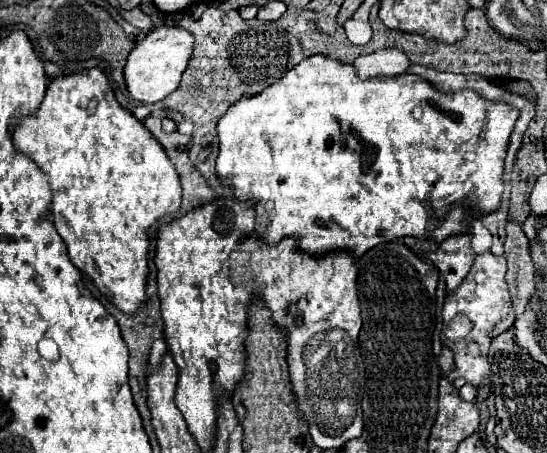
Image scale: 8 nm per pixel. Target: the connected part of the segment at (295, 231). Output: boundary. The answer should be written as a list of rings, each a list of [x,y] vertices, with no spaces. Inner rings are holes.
[[[312,55],[312,57],[306,57],[302,63],[298,63],[298,65],[296,65],[292,71],[288,71],[282,79],[278,79],[278,83],[268,85],[262,93],[256,93],[256,95],[252,95],[252,97],[240,97],[240,99],[236,101],[236,105],[232,105],[232,107],[220,117],[218,127],[216,127],[216,131],[218,131],[218,139],[220,139],[220,143],[218,143],[218,157],[216,157],[216,173],[218,173],[218,177],[220,177],[220,181],[222,181],[224,187],[228,187],[228,189],[232,189],[232,191],[254,193],[254,197],[258,197],[256,205],[262,207],[262,223],[256,223],[256,235],[258,235],[258,239],[264,241],[266,245],[276,245],[276,243],[280,243],[280,241],[286,239],[286,237],[296,237],[296,245],[298,245],[298,249],[304,251],[304,253],[308,253],[308,255],[312,255],[312,257],[324,257],[324,255],[328,255],[328,253],[332,253],[332,251],[336,251],[336,249],[338,249],[338,251],[348,251],[348,253],[352,253],[354,257],[360,257],[360,255],[364,255],[368,249],[372,249],[372,247],[376,247],[376,245],[380,245],[380,243],[396,241],[398,237],[406,237],[406,235],[422,237],[422,239],[436,239],[436,241],[442,241],[442,239],[446,239],[448,235],[464,233],[464,231],[466,231],[464,209],[466,209],[468,205],[472,205],[474,199],[476,199],[476,205],[478,205],[480,213],[490,213],[490,211],[498,209],[500,199],[502,199],[502,191],[504,191],[504,185],[502,185],[504,153],[506,153],[508,137],[510,137],[510,133],[512,133],[518,117],[519,111],[515,107],[510,107],[510,105],[506,105],[506,103],[490,103],[490,101],[482,99],[480,95],[476,95],[474,91],[458,91],[458,93],[442,95],[440,91],[432,89],[432,87],[428,85],[428,81],[424,81],[424,79],[420,79],[420,77],[416,77],[416,75],[372,77],[372,79],[364,79],[364,81],[362,81],[362,79],[356,77],[356,71],[354,71],[352,65],[344,65],[344,63],[340,63],[340,61],[326,59],[324,55]]]

